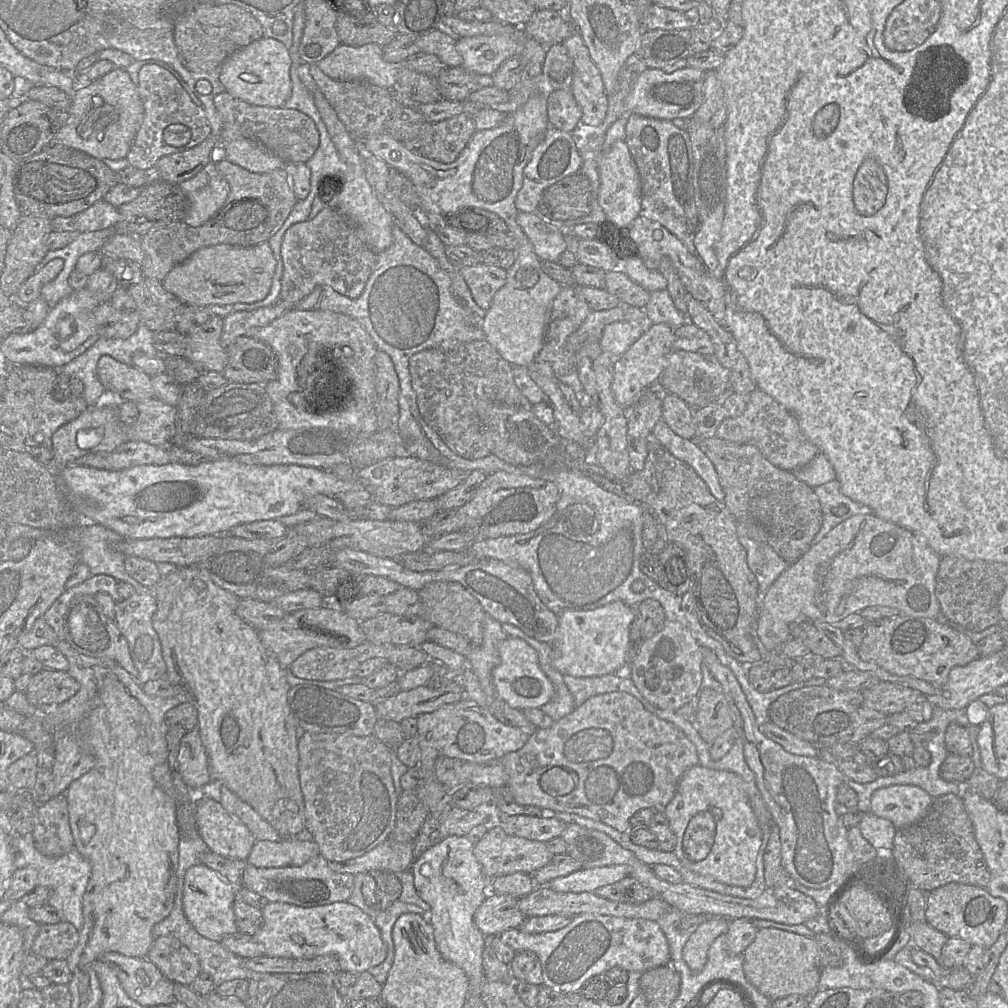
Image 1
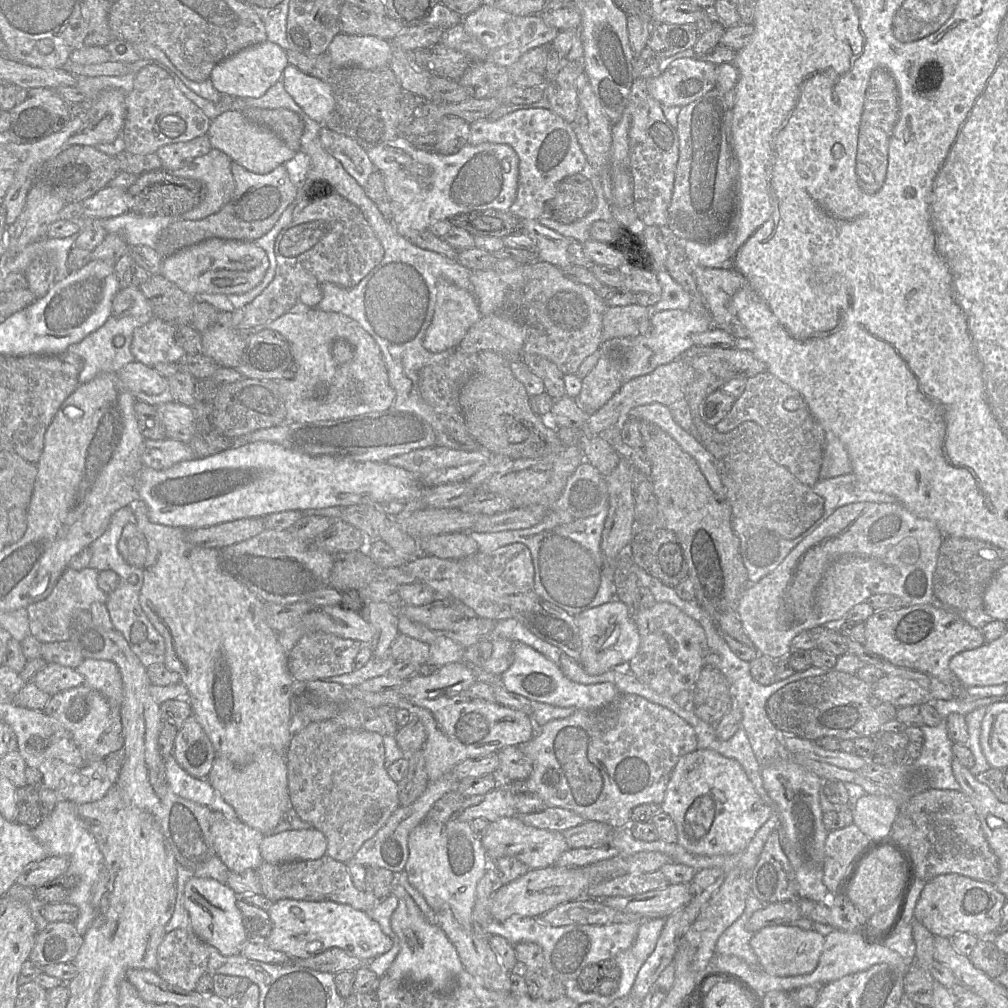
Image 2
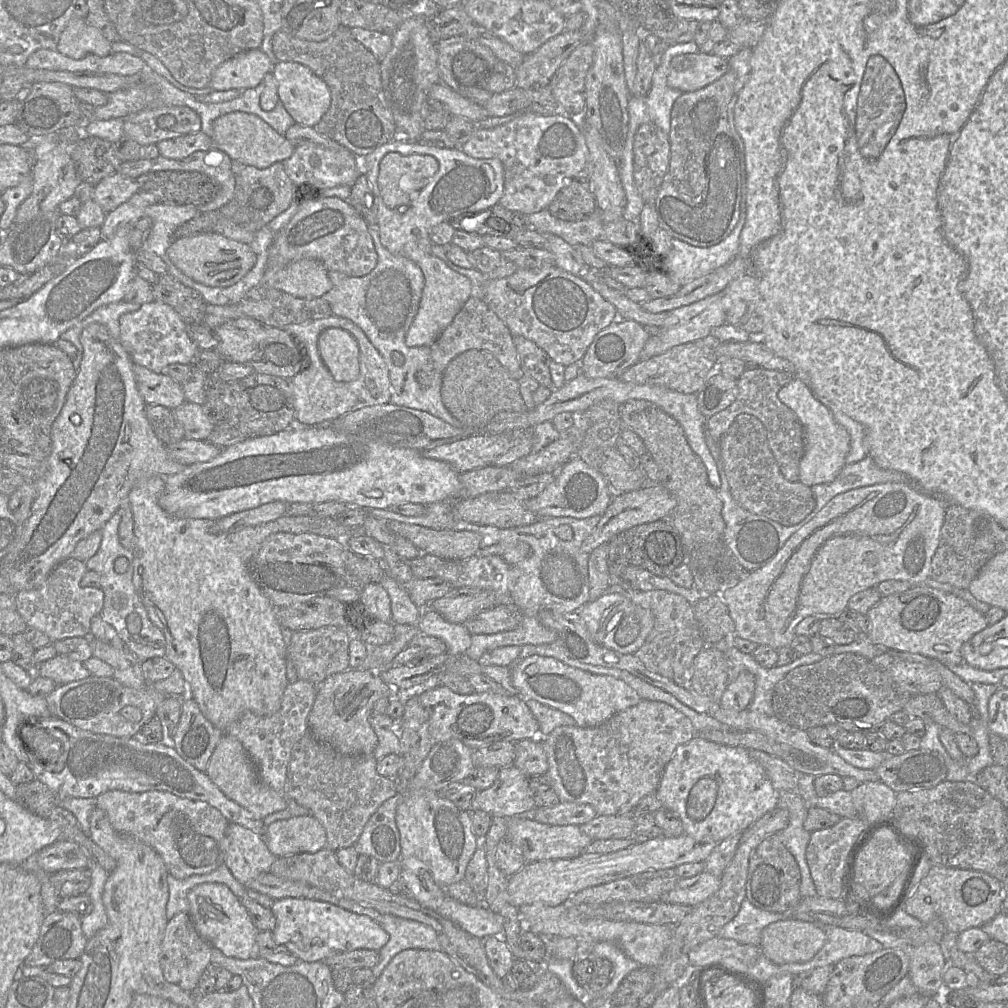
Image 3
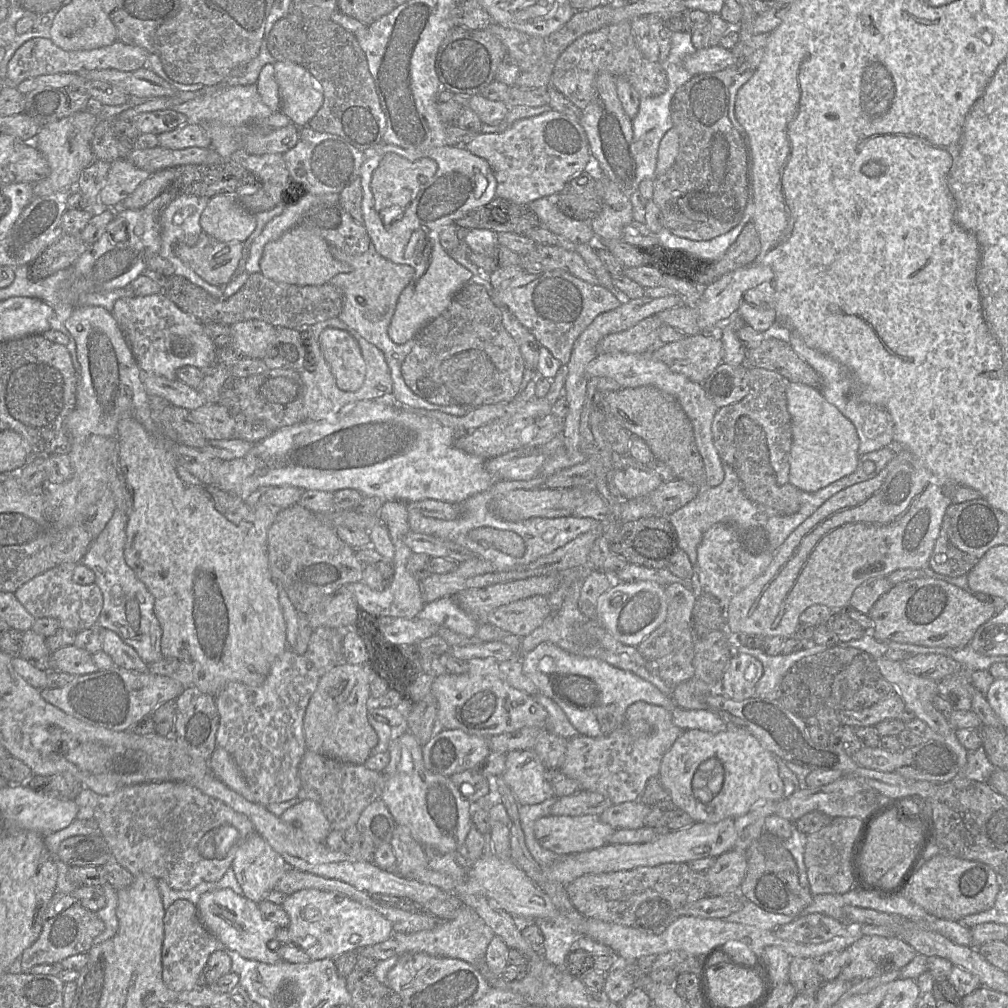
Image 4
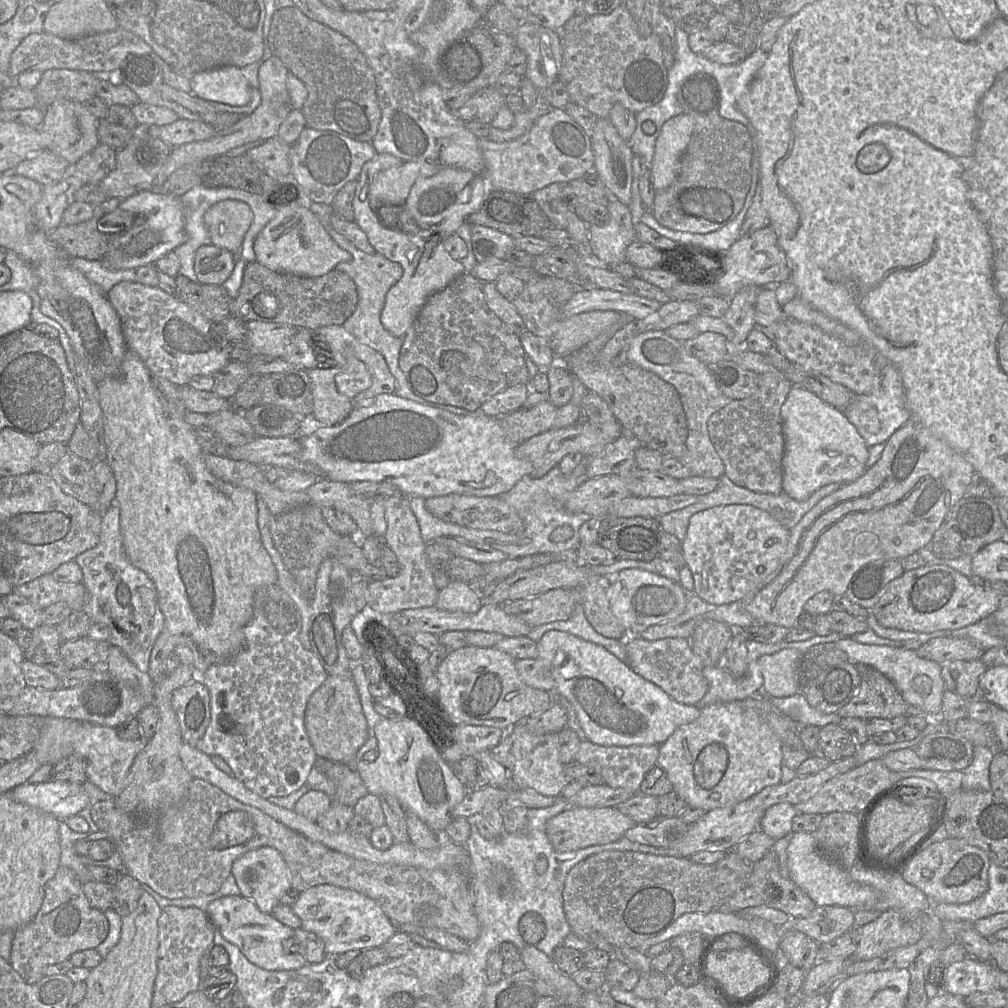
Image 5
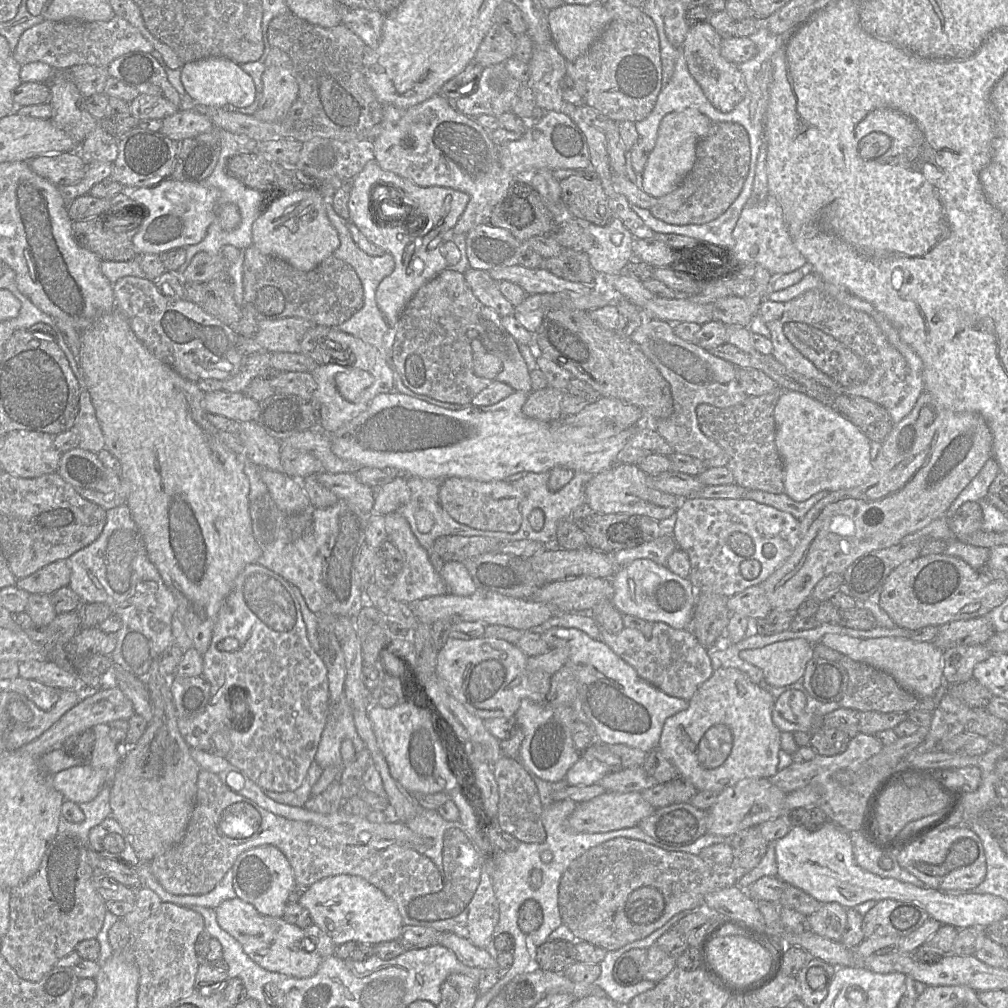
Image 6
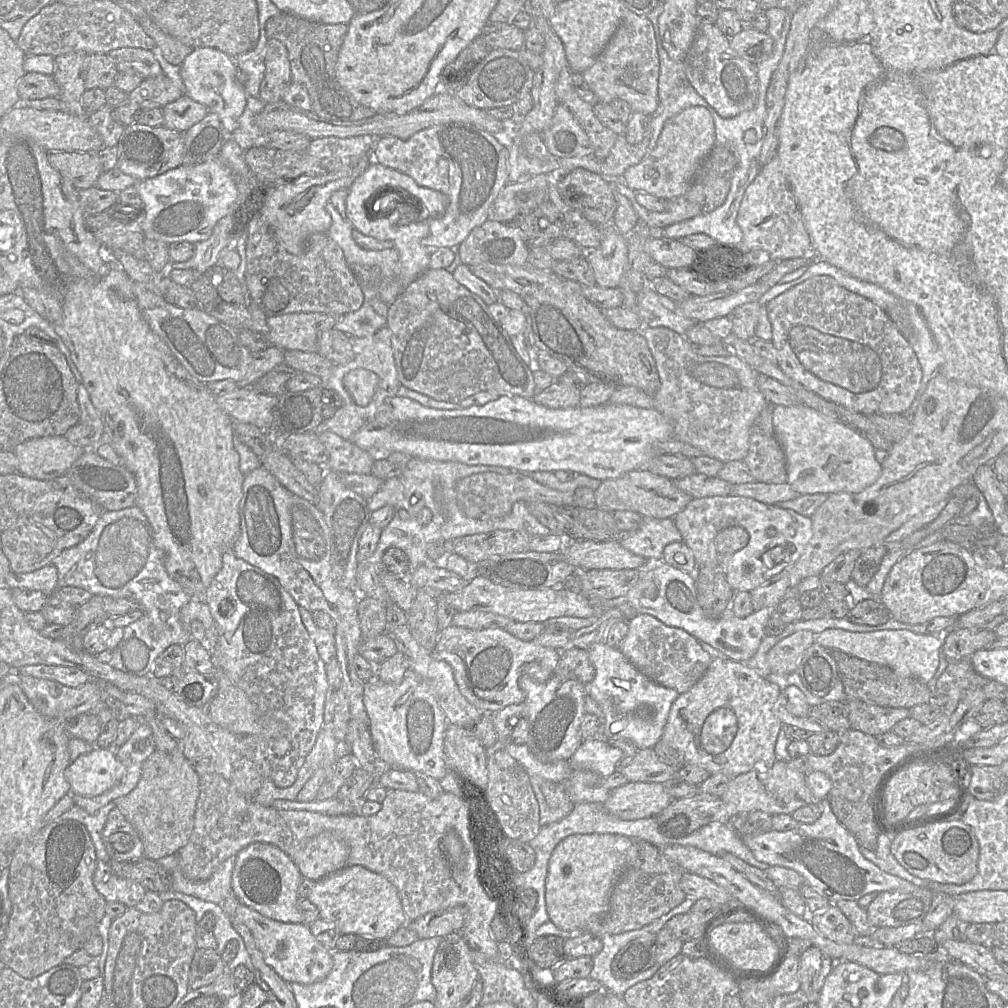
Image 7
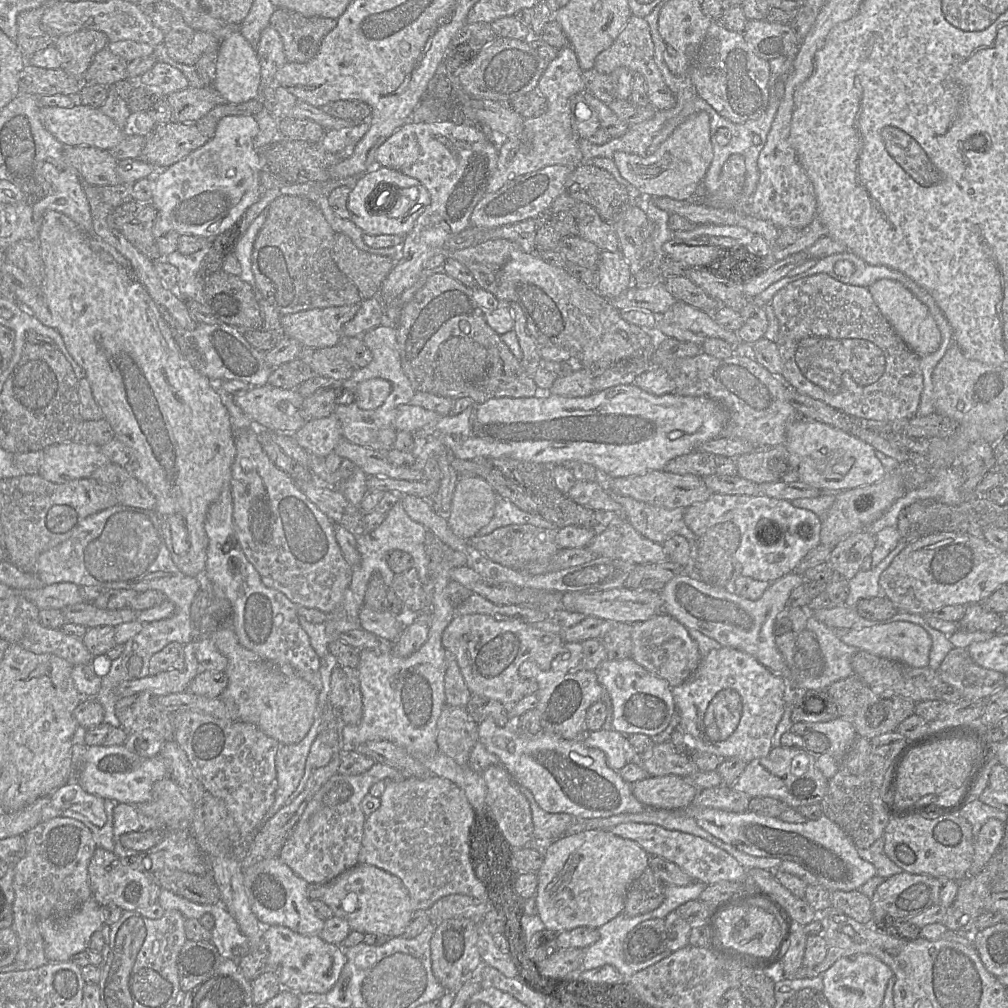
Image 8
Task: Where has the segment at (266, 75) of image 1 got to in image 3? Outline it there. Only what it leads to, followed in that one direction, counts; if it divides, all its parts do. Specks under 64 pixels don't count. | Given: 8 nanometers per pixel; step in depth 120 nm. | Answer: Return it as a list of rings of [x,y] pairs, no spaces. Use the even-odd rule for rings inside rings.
[[[260,48],[244,51],[215,69],[209,87],[214,91],[254,88],[273,67],[273,62]]]

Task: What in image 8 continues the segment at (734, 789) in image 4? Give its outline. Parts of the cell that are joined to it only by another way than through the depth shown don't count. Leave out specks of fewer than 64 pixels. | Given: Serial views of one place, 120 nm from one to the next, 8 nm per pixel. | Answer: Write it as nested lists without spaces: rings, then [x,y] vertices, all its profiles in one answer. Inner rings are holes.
[[[721,646],[703,657],[695,672],[684,683],[672,688],[672,696],[688,746],[722,759],[738,758],[748,764],[767,756],[771,751],[772,738],[783,715],[788,690],[784,677],[763,666],[750,654]]]

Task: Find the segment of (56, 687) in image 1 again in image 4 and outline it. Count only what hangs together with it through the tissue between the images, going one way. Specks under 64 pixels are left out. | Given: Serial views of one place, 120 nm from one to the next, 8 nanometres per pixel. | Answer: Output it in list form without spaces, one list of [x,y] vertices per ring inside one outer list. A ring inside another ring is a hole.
[[[73,644],[56,650],[50,658],[52,670],[75,676],[92,674],[99,670],[93,661],[92,654]]]

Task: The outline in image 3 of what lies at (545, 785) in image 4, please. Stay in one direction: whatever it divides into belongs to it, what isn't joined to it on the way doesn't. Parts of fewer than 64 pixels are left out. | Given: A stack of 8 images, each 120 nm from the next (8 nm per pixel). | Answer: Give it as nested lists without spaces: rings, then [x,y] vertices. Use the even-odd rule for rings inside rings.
[[[513,764],[501,768],[493,785],[478,791],[473,810],[482,810],[491,817],[511,818],[536,808],[529,779]]]

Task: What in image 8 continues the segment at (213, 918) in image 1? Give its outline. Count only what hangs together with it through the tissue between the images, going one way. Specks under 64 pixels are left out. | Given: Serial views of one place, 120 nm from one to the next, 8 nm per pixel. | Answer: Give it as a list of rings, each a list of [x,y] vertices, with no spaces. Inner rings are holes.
[[[282,925],[263,927],[263,947],[267,950],[267,969],[272,970],[278,977],[281,986],[295,993],[326,993],[337,982],[341,970],[346,963],[343,947],[326,942],[318,935],[299,934]]]

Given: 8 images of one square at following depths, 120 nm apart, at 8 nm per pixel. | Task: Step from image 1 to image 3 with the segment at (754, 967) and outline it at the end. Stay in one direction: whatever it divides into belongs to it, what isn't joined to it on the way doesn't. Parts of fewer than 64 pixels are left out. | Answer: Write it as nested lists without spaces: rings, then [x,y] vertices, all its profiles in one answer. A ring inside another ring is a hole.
[[[795,918],[772,923],[761,933],[761,949],[774,964],[810,961],[827,942],[827,934],[815,923]]]

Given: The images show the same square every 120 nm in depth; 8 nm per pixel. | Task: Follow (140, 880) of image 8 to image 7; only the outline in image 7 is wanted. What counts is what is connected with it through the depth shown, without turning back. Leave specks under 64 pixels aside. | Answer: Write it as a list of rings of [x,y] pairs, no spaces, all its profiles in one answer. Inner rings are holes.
[[[97,860],[93,883],[107,902],[120,902],[127,908],[135,907],[147,891],[141,884],[116,875],[109,863],[101,860]]]

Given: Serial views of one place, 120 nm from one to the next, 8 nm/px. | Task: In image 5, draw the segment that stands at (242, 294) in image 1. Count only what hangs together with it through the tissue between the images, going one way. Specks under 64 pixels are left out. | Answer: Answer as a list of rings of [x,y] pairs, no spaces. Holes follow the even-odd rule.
[[[212,244],[203,245],[195,252],[194,272],[198,283],[222,285],[235,266],[232,252]]]

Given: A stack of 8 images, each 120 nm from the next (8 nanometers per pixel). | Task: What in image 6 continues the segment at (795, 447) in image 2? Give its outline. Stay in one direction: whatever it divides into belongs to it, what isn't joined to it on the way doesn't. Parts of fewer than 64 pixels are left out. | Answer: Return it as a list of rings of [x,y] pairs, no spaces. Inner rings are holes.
[[[776,388],[761,396],[749,396],[728,408],[707,404],[697,408],[701,431],[726,452],[726,467],[732,472],[734,483],[746,490],[761,490],[772,494],[784,492],[784,463],[776,448],[774,419],[774,409],[783,391],[786,390]]]

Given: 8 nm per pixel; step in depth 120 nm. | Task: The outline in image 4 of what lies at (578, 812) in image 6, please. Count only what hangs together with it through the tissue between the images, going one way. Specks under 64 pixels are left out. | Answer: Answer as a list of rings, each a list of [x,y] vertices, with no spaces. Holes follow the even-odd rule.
[[[598,815],[552,816],[538,819],[534,824],[534,835],[538,843],[558,855],[571,855],[600,848],[616,830],[604,823]]]

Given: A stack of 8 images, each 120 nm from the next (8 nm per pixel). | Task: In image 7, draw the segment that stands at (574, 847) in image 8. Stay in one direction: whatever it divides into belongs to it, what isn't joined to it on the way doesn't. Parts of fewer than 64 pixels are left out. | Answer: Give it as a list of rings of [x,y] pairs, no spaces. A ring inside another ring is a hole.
[[[575,834],[553,850],[545,883],[549,919],[559,929],[577,933],[594,929],[609,909],[612,890],[623,872],[638,860],[637,841],[619,834]]]

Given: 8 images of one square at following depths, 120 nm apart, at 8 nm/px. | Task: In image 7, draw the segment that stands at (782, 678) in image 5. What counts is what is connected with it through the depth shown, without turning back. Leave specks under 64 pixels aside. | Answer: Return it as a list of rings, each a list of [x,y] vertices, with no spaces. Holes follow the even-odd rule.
[[[800,630],[774,645],[767,654],[772,673],[788,675],[797,671],[805,651],[815,642],[815,634]]]

